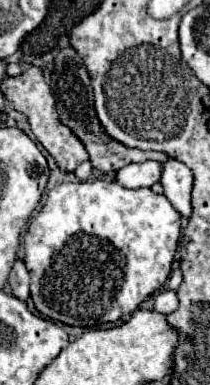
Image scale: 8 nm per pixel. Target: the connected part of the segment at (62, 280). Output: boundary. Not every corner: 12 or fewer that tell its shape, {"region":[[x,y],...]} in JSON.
{"region":[[67,181],[31,219],[35,309],[99,327],[171,273],[165,195]]}

